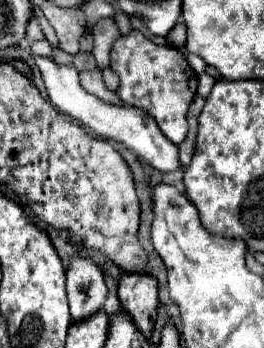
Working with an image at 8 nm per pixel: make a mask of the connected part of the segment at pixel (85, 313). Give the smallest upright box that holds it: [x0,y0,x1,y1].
[67,258,107,322]

